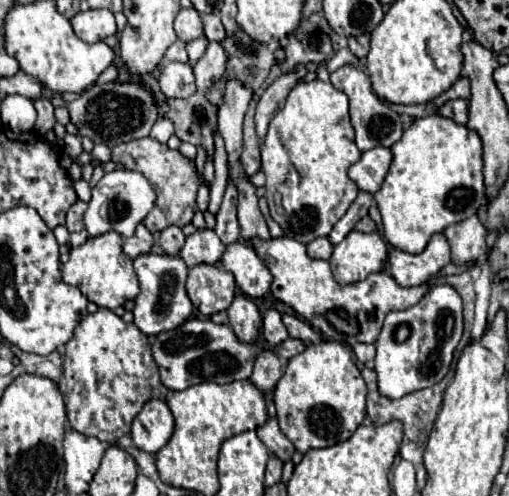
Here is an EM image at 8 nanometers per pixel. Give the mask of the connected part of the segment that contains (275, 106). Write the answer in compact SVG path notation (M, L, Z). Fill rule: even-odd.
M297 66L295 72L279 76L279 78L263 92L263 96L259 98L257 110L255 110L255 130L257 130L259 142L263 142L263 138L265 138L265 134L267 134L269 120L283 108L289 90L293 88L293 84L297 84L299 78L305 76L305 72L307 72L305 66Z

